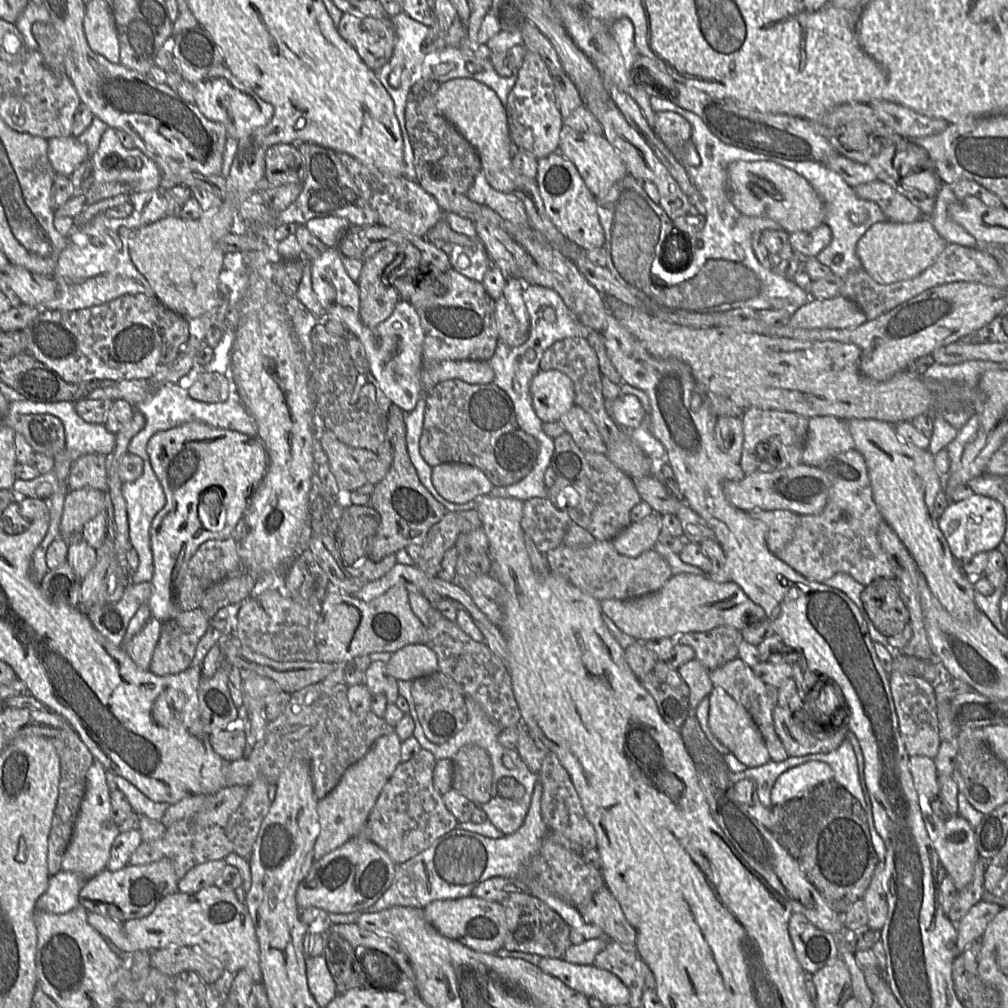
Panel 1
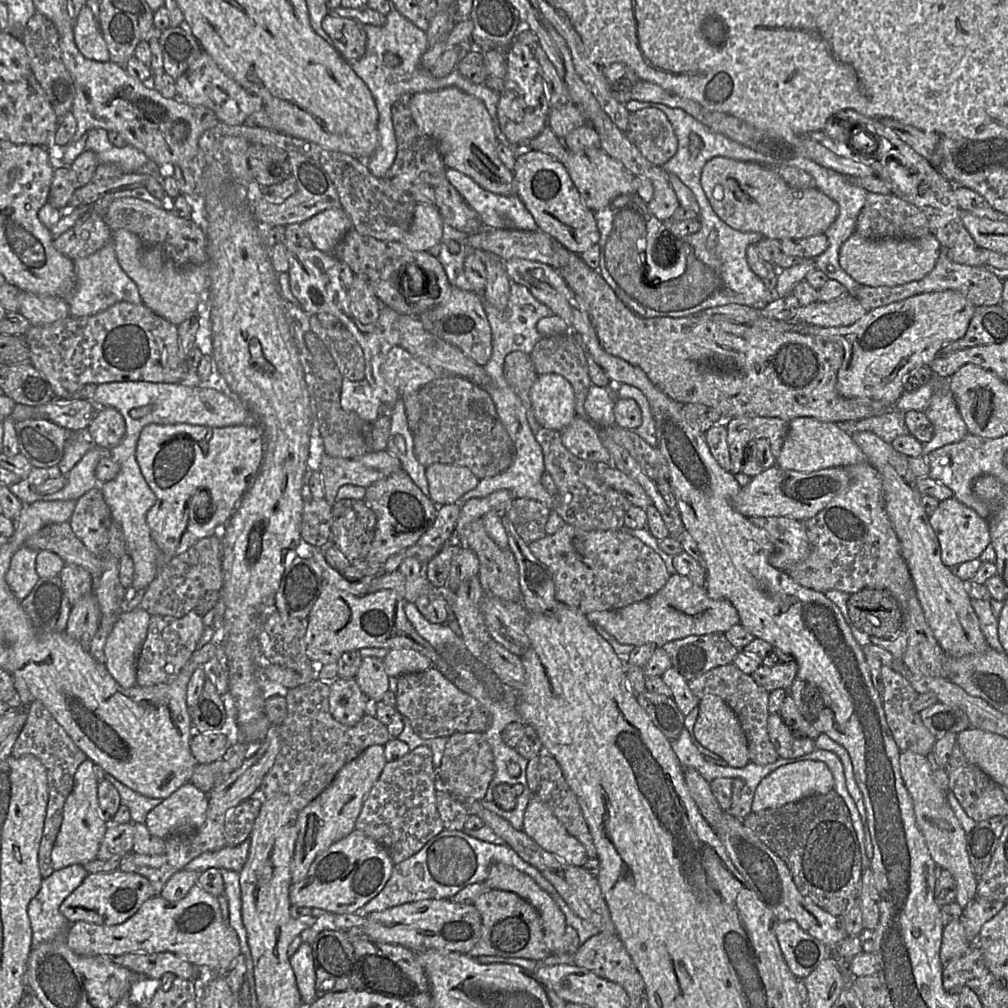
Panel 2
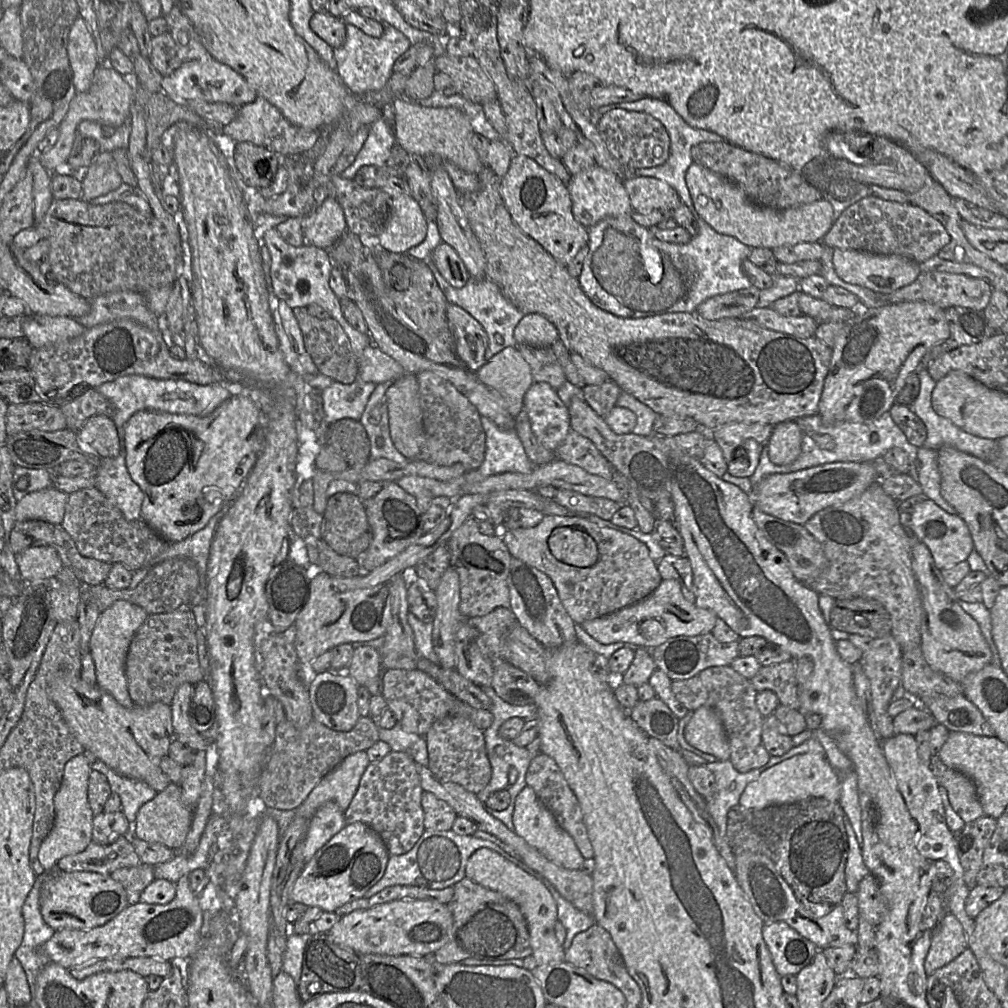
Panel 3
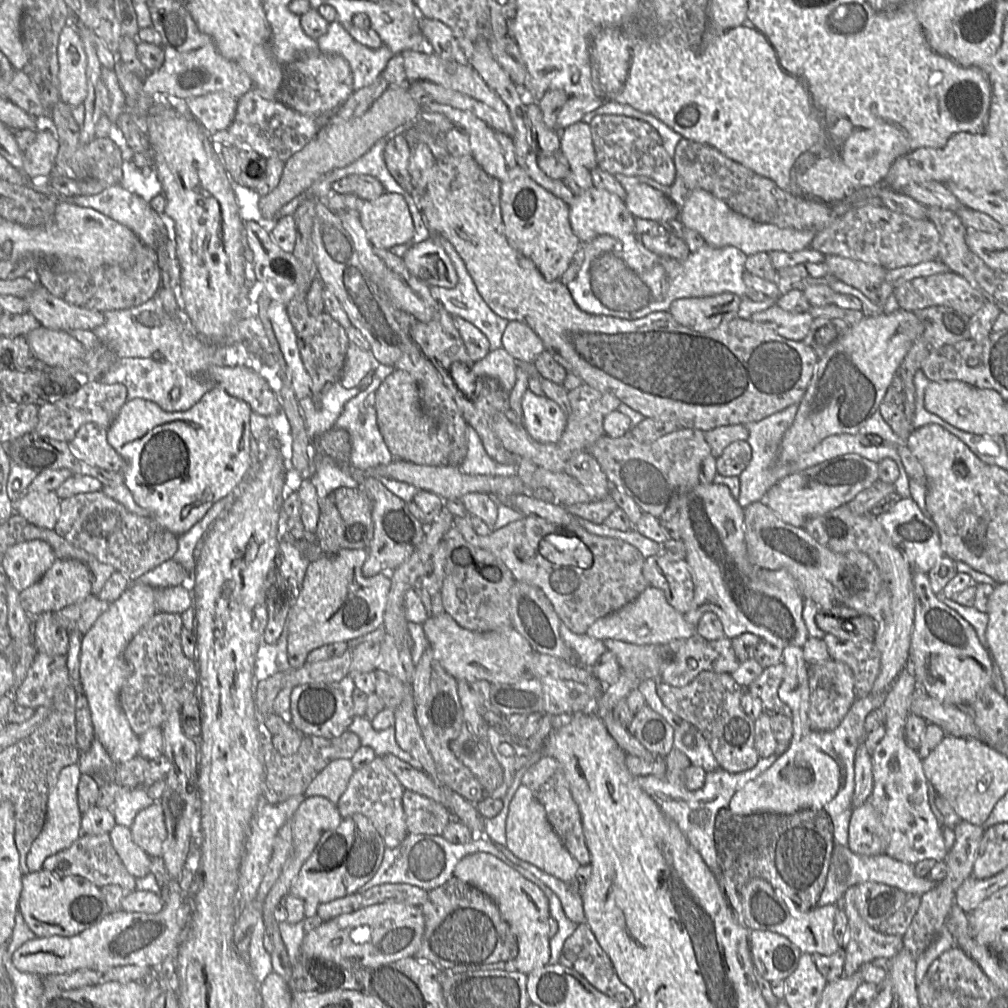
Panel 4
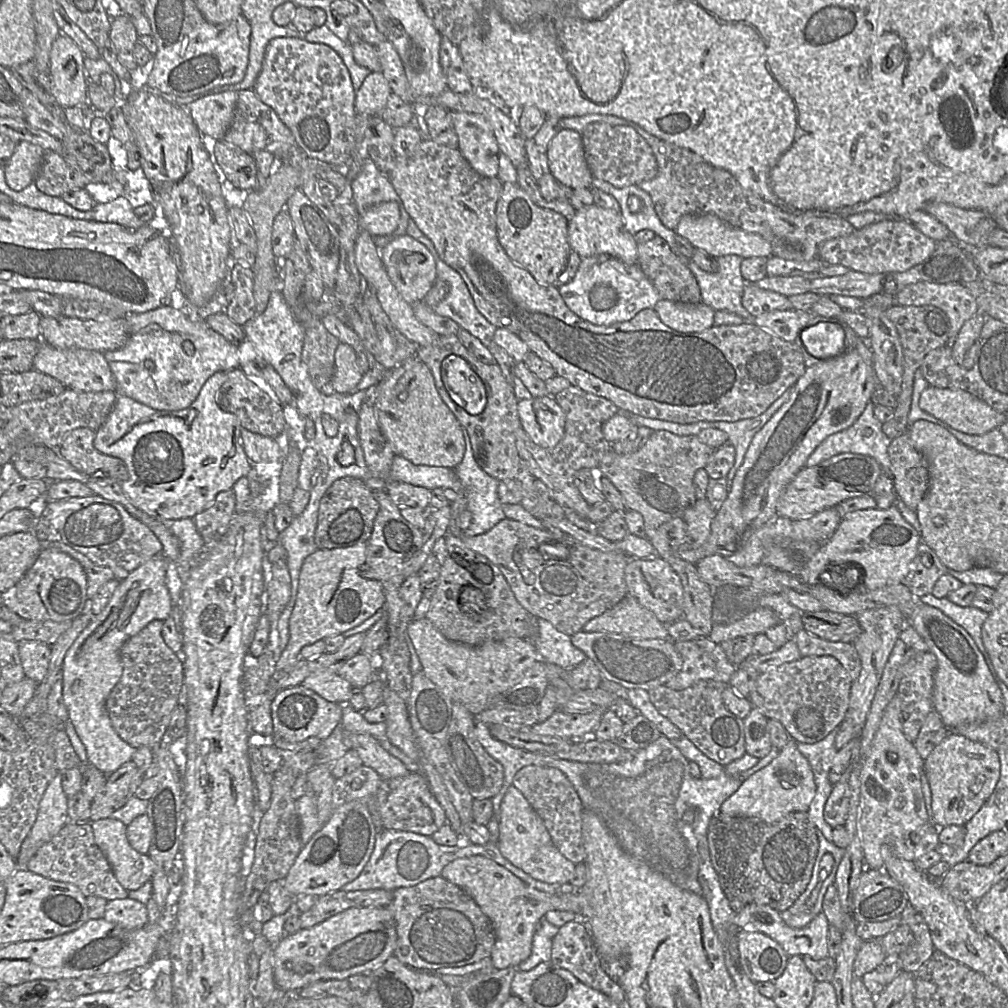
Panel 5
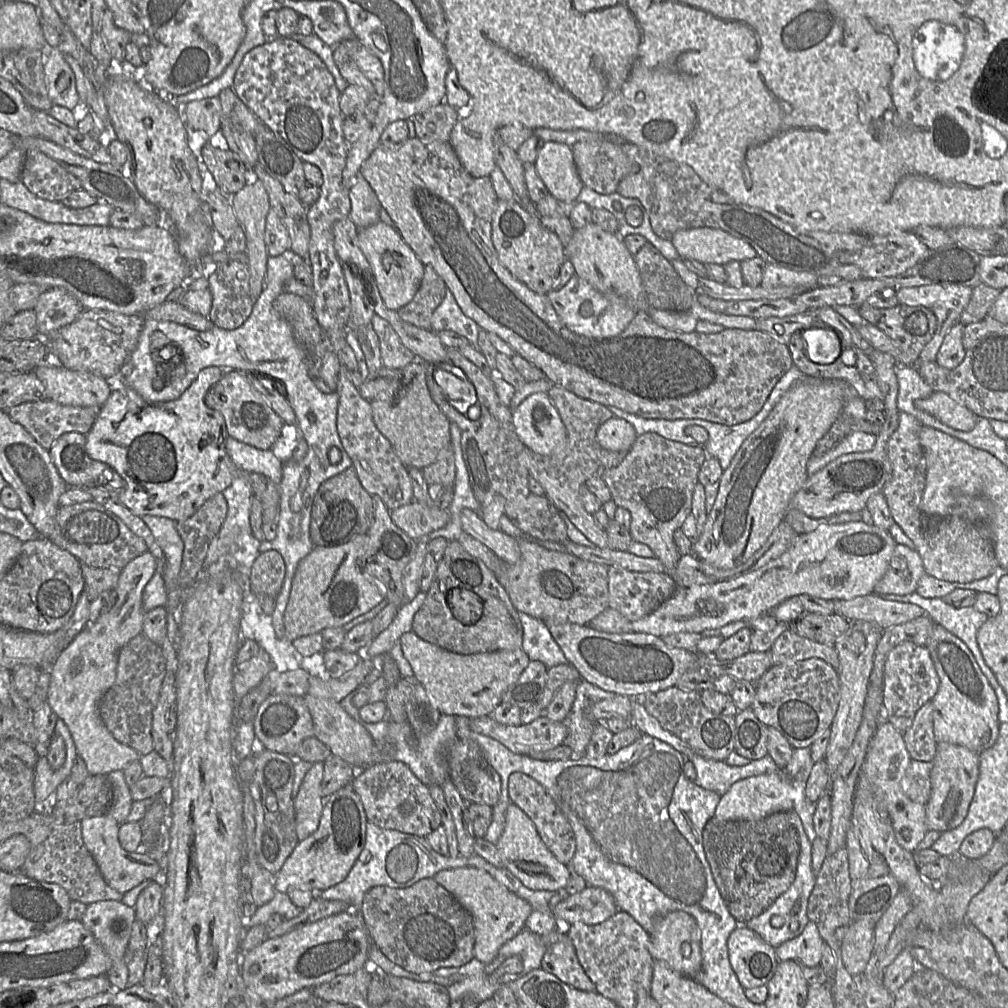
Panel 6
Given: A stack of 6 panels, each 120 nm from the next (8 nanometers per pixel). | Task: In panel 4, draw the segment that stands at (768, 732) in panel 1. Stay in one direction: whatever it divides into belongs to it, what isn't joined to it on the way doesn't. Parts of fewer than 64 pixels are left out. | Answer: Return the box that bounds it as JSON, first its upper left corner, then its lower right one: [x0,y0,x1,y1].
[656,671,760,773]

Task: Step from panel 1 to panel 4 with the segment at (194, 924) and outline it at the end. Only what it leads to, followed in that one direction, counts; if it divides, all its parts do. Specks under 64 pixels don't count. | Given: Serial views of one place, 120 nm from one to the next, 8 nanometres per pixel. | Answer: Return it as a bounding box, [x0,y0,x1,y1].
[12,889,185,977]

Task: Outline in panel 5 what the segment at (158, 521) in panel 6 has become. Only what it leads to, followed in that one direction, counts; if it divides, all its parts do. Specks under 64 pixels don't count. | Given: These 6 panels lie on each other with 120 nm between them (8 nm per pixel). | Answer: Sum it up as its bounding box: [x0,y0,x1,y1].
[162,518,204,569]

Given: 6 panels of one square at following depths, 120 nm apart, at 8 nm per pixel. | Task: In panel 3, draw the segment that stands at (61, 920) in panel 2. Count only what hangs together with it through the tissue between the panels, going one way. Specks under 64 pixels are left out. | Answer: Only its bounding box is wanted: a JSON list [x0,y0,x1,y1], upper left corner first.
[14,871,56,1002]

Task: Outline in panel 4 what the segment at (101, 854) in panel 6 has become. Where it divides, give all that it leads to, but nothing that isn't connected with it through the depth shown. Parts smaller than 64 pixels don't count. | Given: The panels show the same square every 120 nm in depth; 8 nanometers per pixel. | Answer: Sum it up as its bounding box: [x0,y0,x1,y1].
[109,824,151,879]

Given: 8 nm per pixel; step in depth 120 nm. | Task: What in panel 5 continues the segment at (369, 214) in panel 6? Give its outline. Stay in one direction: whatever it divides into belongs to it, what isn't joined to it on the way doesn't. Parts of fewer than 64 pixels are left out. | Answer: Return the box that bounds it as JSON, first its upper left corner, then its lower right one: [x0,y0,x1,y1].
[352,155,399,215]

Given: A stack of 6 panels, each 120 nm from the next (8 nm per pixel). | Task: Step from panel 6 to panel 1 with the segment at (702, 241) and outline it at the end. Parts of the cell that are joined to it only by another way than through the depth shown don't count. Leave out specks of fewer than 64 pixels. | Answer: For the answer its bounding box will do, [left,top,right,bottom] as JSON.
[728,161,825,234]

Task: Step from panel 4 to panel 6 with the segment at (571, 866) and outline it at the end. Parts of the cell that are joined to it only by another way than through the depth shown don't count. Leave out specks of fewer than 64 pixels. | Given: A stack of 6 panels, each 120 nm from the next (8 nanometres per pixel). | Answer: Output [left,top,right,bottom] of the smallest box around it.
[495,803,571,891]

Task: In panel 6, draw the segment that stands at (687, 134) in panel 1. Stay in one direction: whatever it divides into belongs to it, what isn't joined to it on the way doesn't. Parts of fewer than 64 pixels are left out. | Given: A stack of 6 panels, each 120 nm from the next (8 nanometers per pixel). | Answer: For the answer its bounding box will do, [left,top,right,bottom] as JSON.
[572,138,640,194]

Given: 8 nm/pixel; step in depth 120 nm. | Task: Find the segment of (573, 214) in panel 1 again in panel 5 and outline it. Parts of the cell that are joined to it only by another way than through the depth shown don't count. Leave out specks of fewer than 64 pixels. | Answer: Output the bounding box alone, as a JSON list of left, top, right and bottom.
[496,183,572,285]

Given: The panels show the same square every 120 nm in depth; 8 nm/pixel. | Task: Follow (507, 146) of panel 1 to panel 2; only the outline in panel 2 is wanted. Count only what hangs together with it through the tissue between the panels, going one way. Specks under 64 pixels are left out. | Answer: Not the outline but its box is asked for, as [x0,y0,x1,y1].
[410,87,514,196]

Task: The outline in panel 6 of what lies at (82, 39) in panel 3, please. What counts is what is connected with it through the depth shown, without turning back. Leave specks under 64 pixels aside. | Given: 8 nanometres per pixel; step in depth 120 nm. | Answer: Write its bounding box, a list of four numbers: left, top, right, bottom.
[42,44,80,110]

